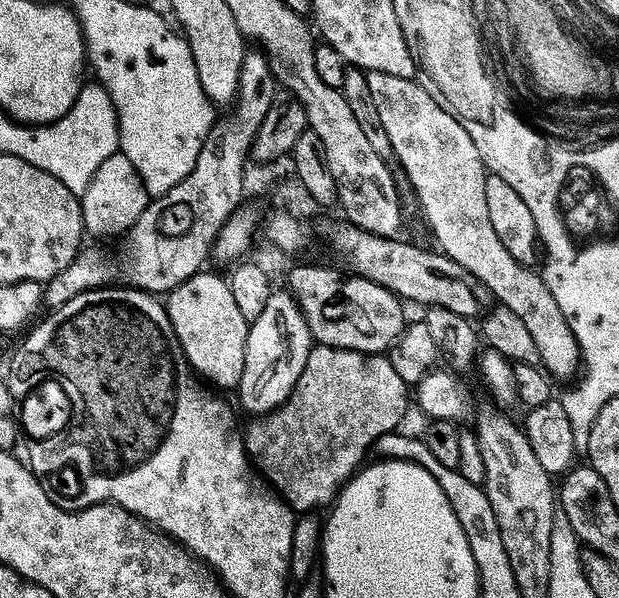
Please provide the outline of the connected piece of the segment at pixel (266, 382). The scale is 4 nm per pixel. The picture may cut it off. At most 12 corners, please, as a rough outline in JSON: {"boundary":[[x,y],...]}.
{"boundary":[[271,291],[250,324],[236,389],[250,416],[281,407],[297,386],[307,335],[287,291]]}

